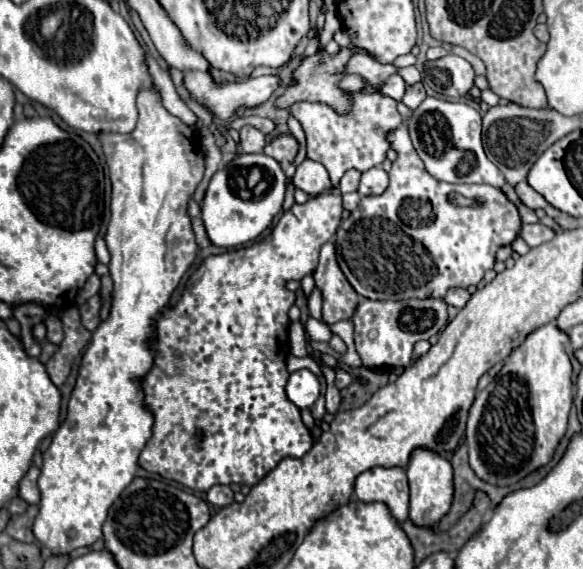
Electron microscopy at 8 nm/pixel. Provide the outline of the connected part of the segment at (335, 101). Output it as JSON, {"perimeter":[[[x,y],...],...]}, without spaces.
{"perimeter":[[[340,49],[340,53],[336,57],[330,57],[328,53],[316,53],[308,59],[304,59],[296,71],[292,73],[292,77],[298,81],[296,87],[286,87],[284,95],[276,101],[278,107],[290,107],[296,101],[320,101],[320,103],[328,103],[332,107],[336,107],[336,111],[348,111],[348,99],[344,95],[344,91],[338,87],[338,81],[344,77],[342,69],[346,65],[346,61],[350,59],[352,51],[350,49]]]}

